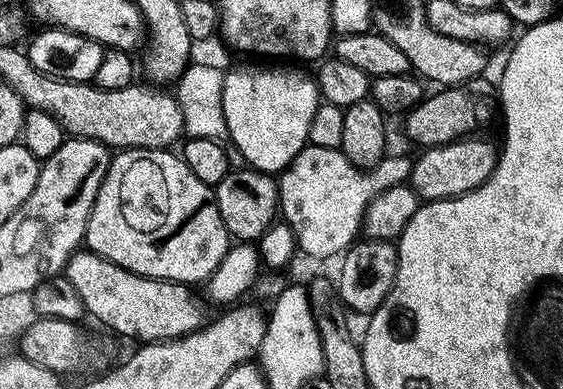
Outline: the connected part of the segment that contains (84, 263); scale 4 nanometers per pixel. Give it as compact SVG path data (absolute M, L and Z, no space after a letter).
M79 249L70 256L67 260L66 266L64 268L64 278L72 285L72 289L76 291L79 297L82 299L82 303L85 307L85 314L94 319L99 319L104 326L110 331L115 331L118 335L123 335L126 339L138 339L142 343L157 343L163 339L179 339L181 335L187 335L193 331L198 330L199 327L203 326L204 318L202 319L202 307L198 304L198 299L193 295L191 288L185 283L169 283L166 279L149 279L143 275L137 275L132 273L128 269L124 269L120 265L116 265L112 261L108 261L104 257L100 257L92 250L89 249Z

